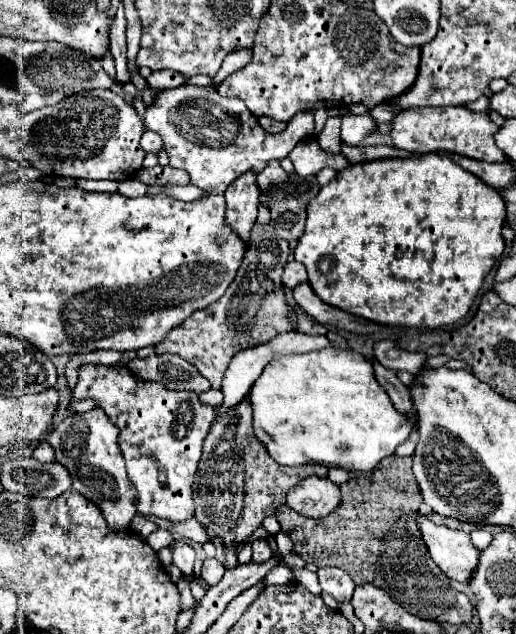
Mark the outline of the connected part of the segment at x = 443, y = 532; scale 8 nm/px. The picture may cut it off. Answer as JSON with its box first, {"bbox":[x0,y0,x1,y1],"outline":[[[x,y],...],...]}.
{"bbox":[419,514,479,584],"outline":[[[419,514],[419,526],[427,550],[431,558],[437,562],[437,566],[449,578],[461,584],[469,584],[479,564],[479,548],[473,546],[471,536],[461,530],[451,530],[447,526],[433,524],[423,514]]]}

